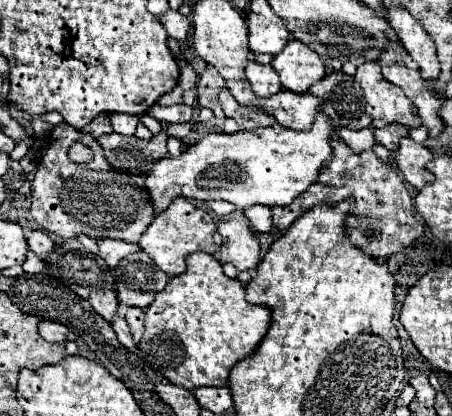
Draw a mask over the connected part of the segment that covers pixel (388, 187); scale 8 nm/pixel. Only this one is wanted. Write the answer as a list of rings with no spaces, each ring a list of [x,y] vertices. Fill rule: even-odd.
[[[334,136],[332,148],[334,148],[332,158],[330,162],[326,162],[326,166],[322,166],[318,182],[314,182],[314,186],[302,192],[290,206],[272,208],[274,228],[276,228],[276,212],[288,212],[296,218],[298,214],[304,214],[316,204],[336,204],[340,200],[354,198],[356,208],[352,208],[346,218],[346,228],[354,246],[366,250],[366,254],[372,254],[374,258],[388,258],[390,254],[396,254],[402,248],[410,246],[424,232],[424,224],[418,220],[412,198],[404,182],[396,174],[396,170],[384,166],[382,160],[372,150],[356,154],[338,136]]]

